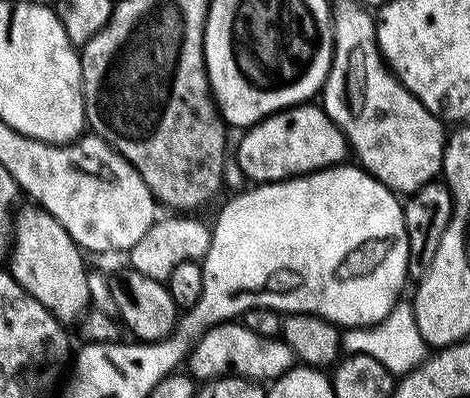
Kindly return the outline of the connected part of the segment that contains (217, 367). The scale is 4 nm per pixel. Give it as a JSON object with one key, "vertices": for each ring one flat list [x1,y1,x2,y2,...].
{"vertices":[[226,322,207,330,207,334,203,334,203,338,199,338,199,342,190,350,187,361,188,375,197,382,220,380,222,376,272,382,293,367,295,367,295,357,291,346,287,346,285,340,280,336,263,338,263,334,247,330,244,322]]}

